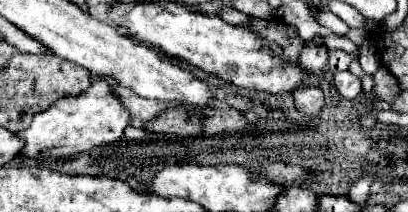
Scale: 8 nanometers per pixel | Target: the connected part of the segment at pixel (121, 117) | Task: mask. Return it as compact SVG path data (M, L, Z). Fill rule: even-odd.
M105 79L93 81L87 93L71 97L67 101L57 101L47 111L33 117L31 125L17 135L25 141L21 157L27 159L61 159L91 151L97 145L111 143L123 137L123 129L129 125L129 111L119 101L119 97L107 87Z

